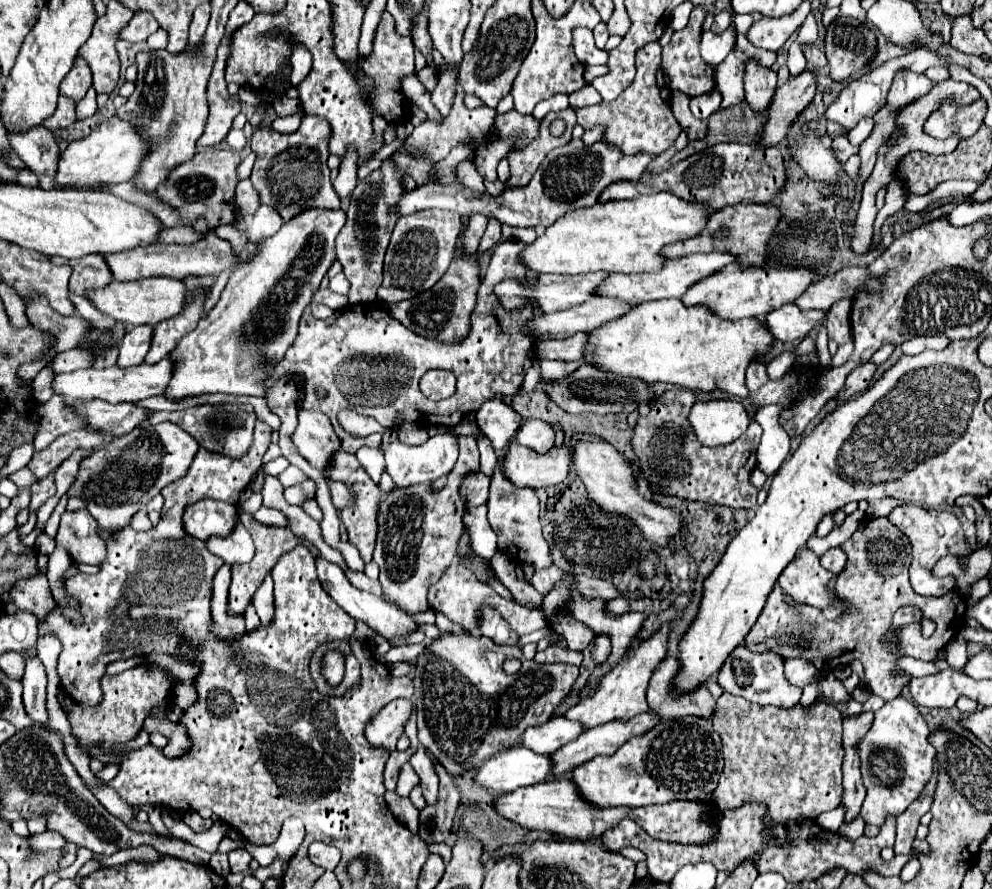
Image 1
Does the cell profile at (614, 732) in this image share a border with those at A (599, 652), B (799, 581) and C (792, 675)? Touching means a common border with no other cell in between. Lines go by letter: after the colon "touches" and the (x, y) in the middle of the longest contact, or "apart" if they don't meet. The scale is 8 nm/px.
A: apart
B: apart
C: apart

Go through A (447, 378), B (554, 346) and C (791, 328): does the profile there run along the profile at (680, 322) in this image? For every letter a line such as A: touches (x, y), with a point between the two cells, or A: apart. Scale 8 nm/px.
A: apart
B: touches (587, 344)
C: touches (769, 331)

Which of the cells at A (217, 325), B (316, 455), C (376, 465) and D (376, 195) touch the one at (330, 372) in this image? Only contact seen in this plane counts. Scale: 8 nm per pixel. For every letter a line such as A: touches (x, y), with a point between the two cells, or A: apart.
A: touches (289, 347)
B: touches (330, 421)
C: touches (364, 446)
D: touches (361, 303)

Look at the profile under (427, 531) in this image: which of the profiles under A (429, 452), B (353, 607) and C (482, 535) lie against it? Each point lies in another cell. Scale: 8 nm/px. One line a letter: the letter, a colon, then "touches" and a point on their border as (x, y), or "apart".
A: touches (457, 457)
B: touches (395, 604)
C: touches (462, 520)

